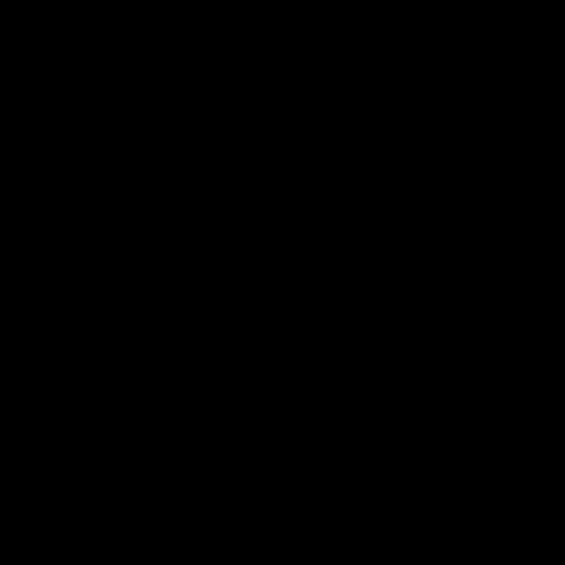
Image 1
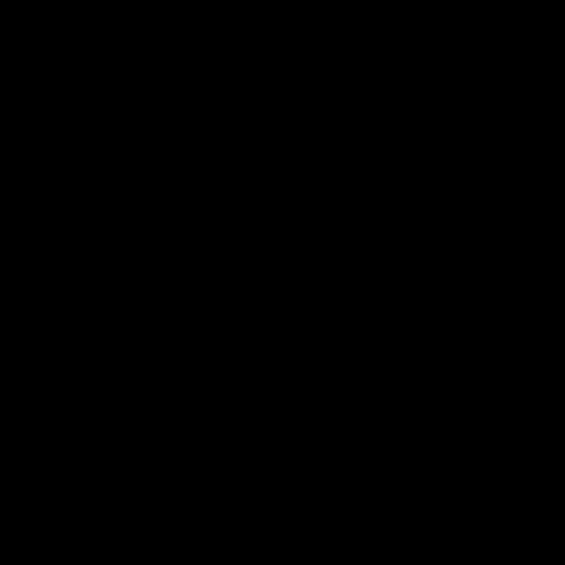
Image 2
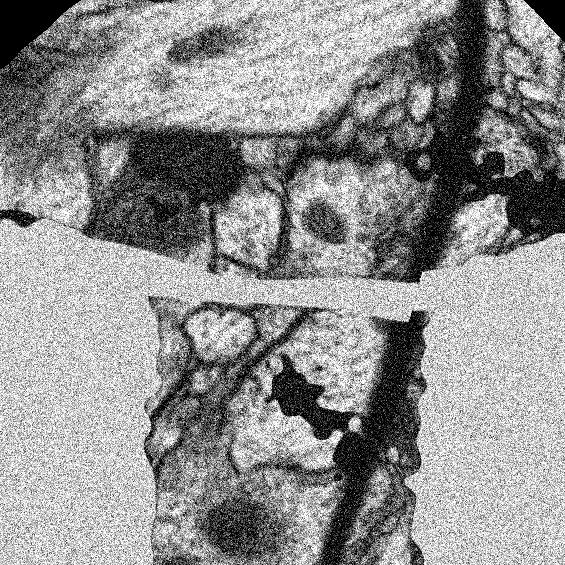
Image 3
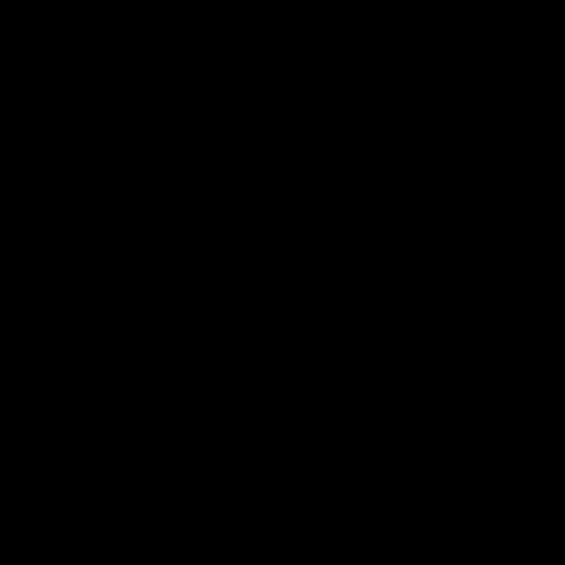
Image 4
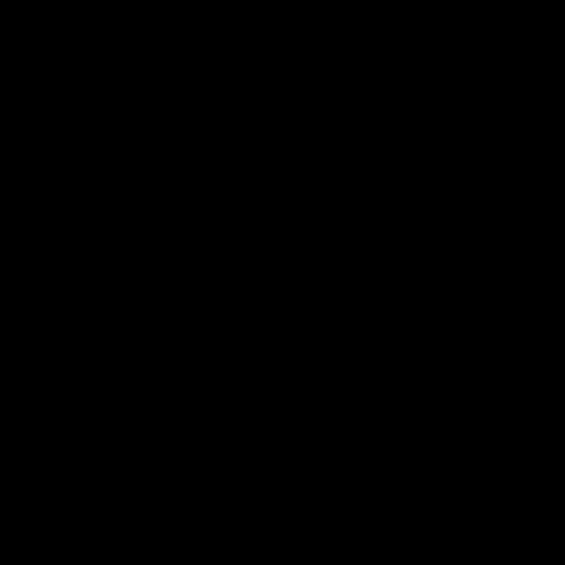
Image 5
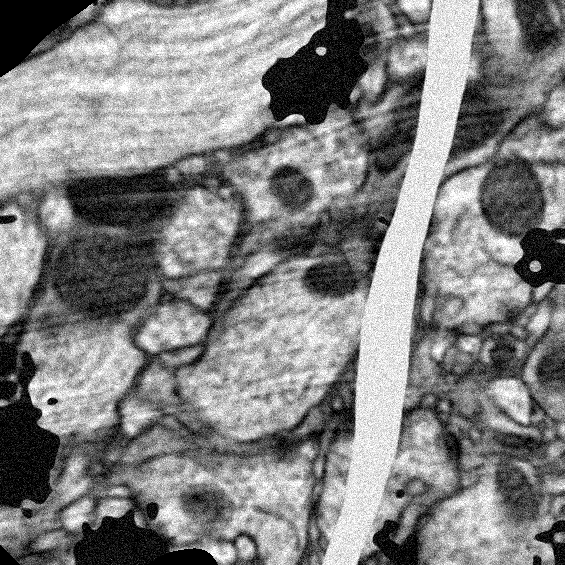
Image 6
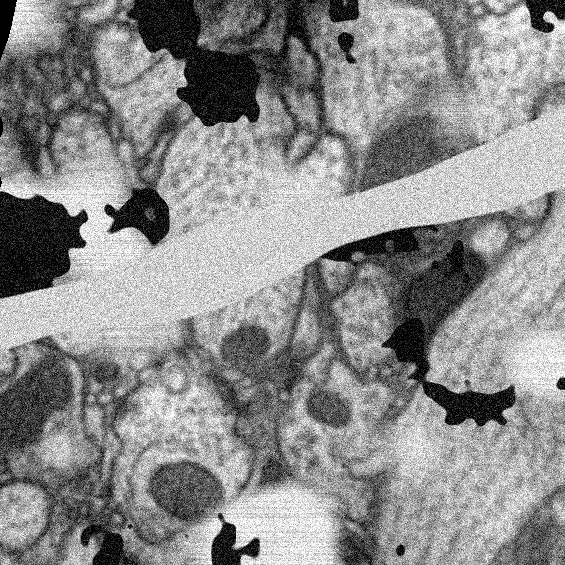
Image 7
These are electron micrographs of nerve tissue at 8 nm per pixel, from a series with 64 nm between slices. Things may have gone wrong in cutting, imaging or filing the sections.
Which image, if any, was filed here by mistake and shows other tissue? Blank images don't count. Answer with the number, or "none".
none

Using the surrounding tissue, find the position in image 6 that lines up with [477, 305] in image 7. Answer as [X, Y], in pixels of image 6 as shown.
[88, 166]

